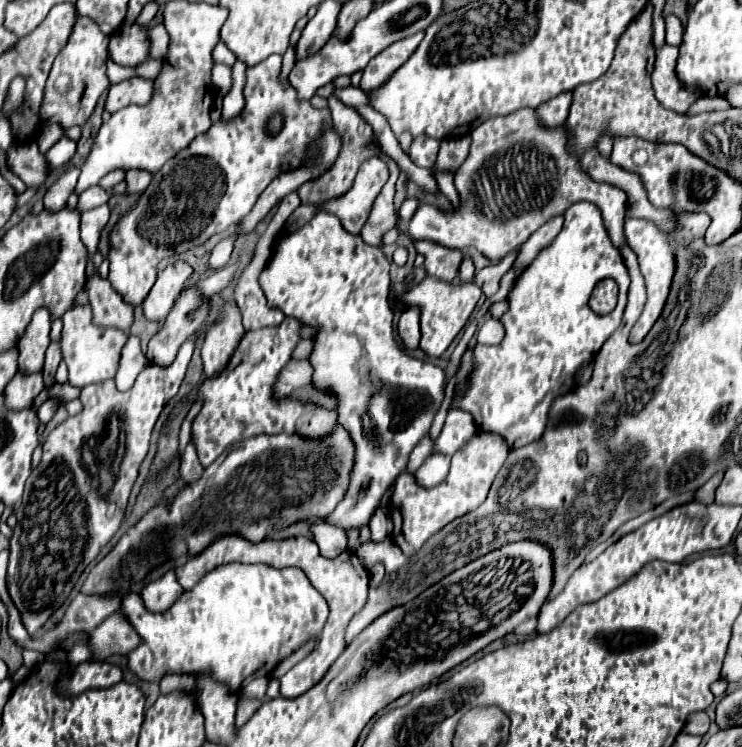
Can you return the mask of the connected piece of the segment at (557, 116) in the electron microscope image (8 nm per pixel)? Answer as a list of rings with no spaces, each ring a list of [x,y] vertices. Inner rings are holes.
[[[565,91],[565,93],[559,93],[557,97],[553,97],[551,101],[541,103],[535,109],[537,119],[541,121],[541,125],[545,125],[545,127],[559,127],[559,125],[563,125],[565,117],[569,113],[571,97],[573,97],[573,91]]]

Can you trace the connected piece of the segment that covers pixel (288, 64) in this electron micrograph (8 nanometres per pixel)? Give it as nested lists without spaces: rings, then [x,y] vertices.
[[[289,46],[285,54],[282,56],[281,79],[287,79],[295,63],[295,46]]]

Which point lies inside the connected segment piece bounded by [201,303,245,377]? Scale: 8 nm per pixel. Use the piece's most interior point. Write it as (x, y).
(220, 343)

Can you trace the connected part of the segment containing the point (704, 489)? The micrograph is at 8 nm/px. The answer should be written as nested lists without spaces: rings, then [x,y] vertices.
[[[725,471],[716,473],[709,481],[707,481],[697,492],[695,499],[704,504],[712,504],[715,499],[715,490],[719,486],[724,476]]]

